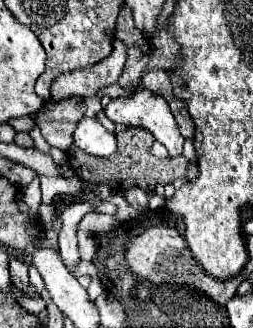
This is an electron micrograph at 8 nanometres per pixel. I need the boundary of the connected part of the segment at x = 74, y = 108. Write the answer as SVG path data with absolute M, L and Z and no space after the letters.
M70 96L66 100L52 102L48 100L40 112L34 114L36 126L50 146L56 146L64 152L72 146L72 132L76 122L84 116L86 104L80 96Z

